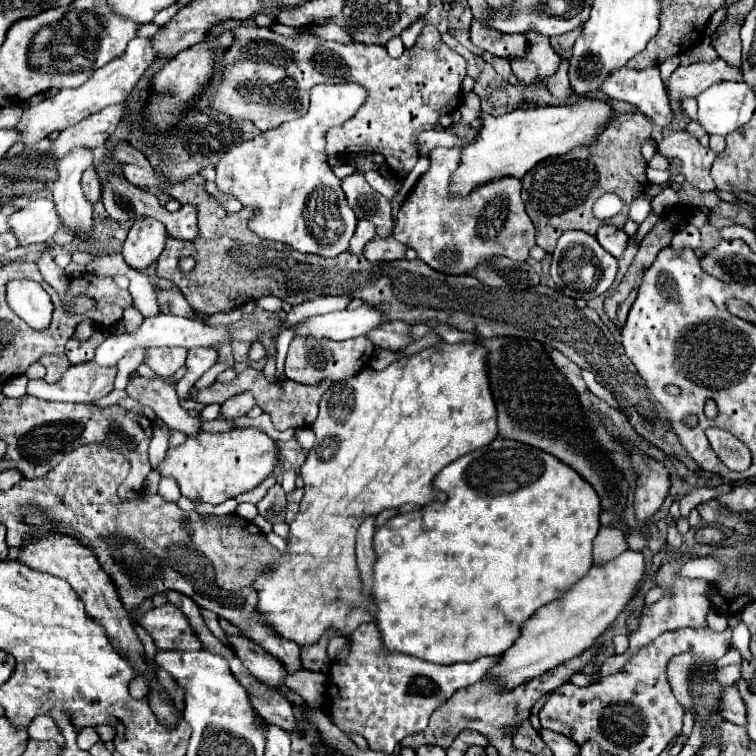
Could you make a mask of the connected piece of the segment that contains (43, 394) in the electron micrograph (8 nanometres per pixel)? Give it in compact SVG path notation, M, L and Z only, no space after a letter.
M95 363L71 365L57 383L49 384L43 379L29 381L27 393L46 401L89 405L113 391L115 373L115 367L99 367Z

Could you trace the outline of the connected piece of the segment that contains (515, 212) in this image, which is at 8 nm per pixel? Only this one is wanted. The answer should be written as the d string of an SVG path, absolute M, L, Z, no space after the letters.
M437 147L431 151L429 171L419 177L409 197L403 201L393 237L413 247L421 261L441 273L463 275L477 263L493 255L505 255L515 261L527 261L535 245L535 225L529 219L521 199L521 179L499 177L491 185L473 189L467 197L451 197L447 185L459 167L461 149Z

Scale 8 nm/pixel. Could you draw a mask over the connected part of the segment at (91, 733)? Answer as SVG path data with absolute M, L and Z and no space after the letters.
M87 727L78 733L77 744L78 746L85 751L89 751L92 747L92 740L99 740L99 736L93 727Z

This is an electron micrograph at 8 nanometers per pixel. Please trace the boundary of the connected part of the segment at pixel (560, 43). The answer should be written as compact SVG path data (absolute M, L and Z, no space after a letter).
M581 25L579 29L573 29L573 31L567 33L567 35L551 37L551 45L553 45L553 49L557 51L559 57L563 57L563 59L571 59L571 47L575 45L579 33L583 33L583 25Z

